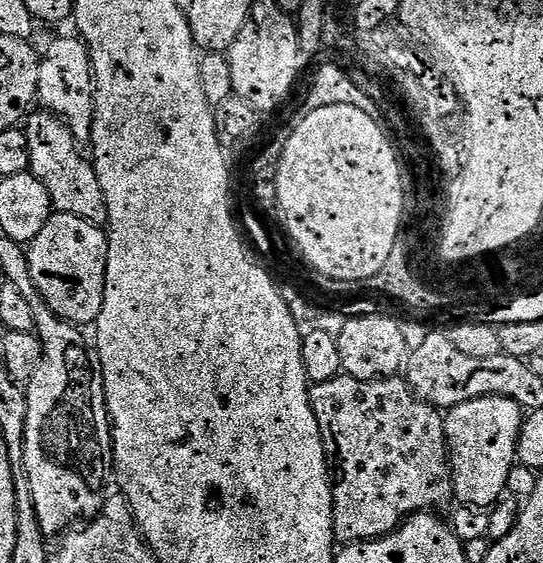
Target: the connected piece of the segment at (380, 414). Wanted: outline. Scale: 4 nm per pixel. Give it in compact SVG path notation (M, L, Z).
M339 374L330 381L313 383L310 402L318 418L324 452L334 477L334 534L341 545L355 544L358 540L379 540L396 531L408 517L418 512L440 510L443 504L453 503L452 465L444 433L444 416L440 408L420 399L407 379L394 375L387 380L359 380Z

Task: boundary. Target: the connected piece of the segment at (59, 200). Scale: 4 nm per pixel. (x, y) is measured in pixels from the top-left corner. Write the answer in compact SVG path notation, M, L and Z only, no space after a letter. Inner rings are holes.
M47 110L37 111L33 111L27 117L24 126L29 144L29 169L32 175L46 186L56 212L74 214L76 217L86 218L92 224L107 225L108 203L96 178L95 167L89 159L87 161L82 156L80 144L64 120Z

